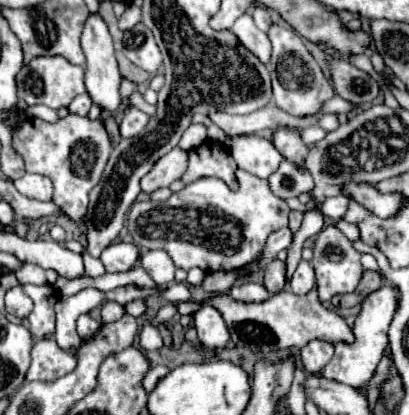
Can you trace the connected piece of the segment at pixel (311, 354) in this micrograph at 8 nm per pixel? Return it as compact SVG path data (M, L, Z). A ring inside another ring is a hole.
M312 340L312 342L308 342L308 344L300 350L304 368L306 368L306 372L310 372L310 374L320 372L320 370L330 362L332 354L334 354L334 344L324 342L324 340Z

